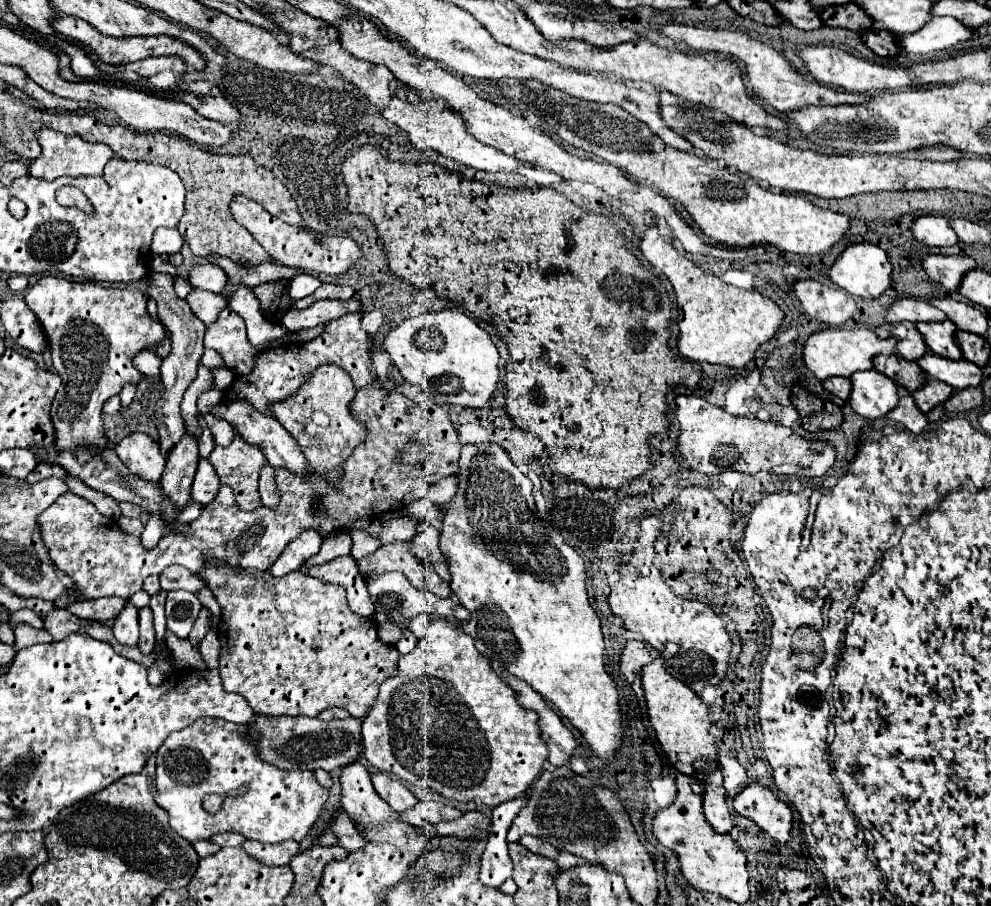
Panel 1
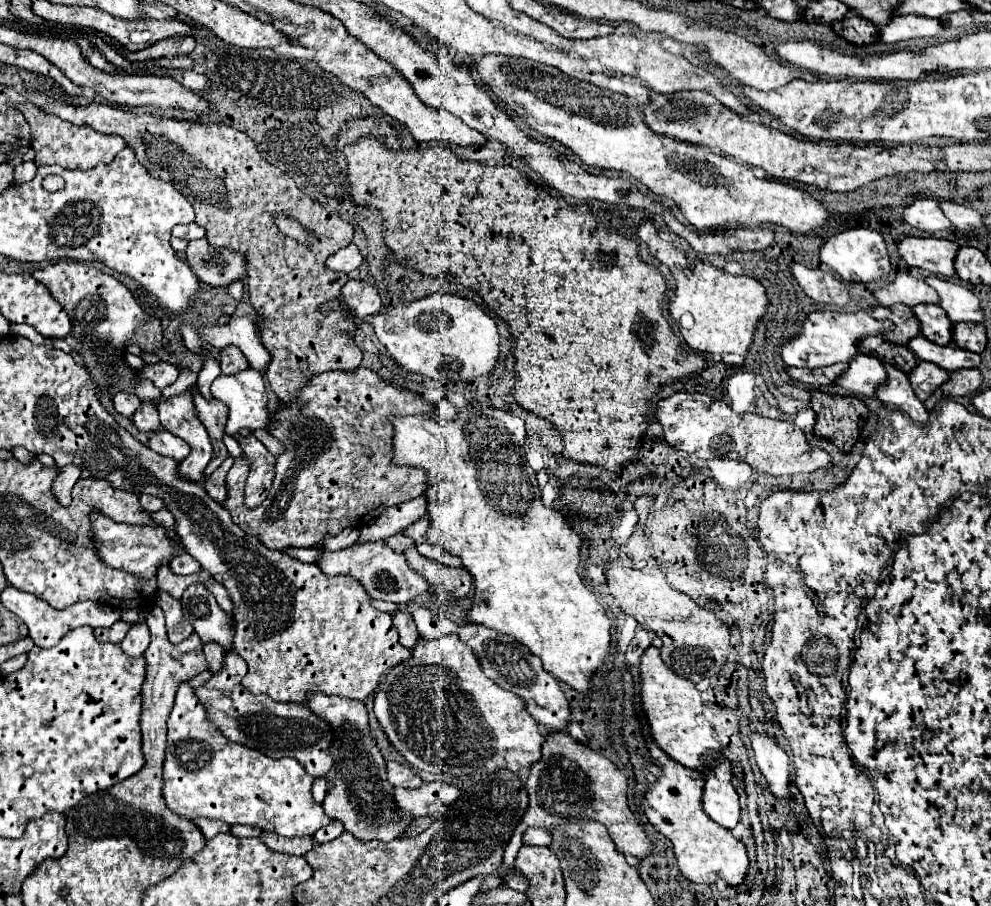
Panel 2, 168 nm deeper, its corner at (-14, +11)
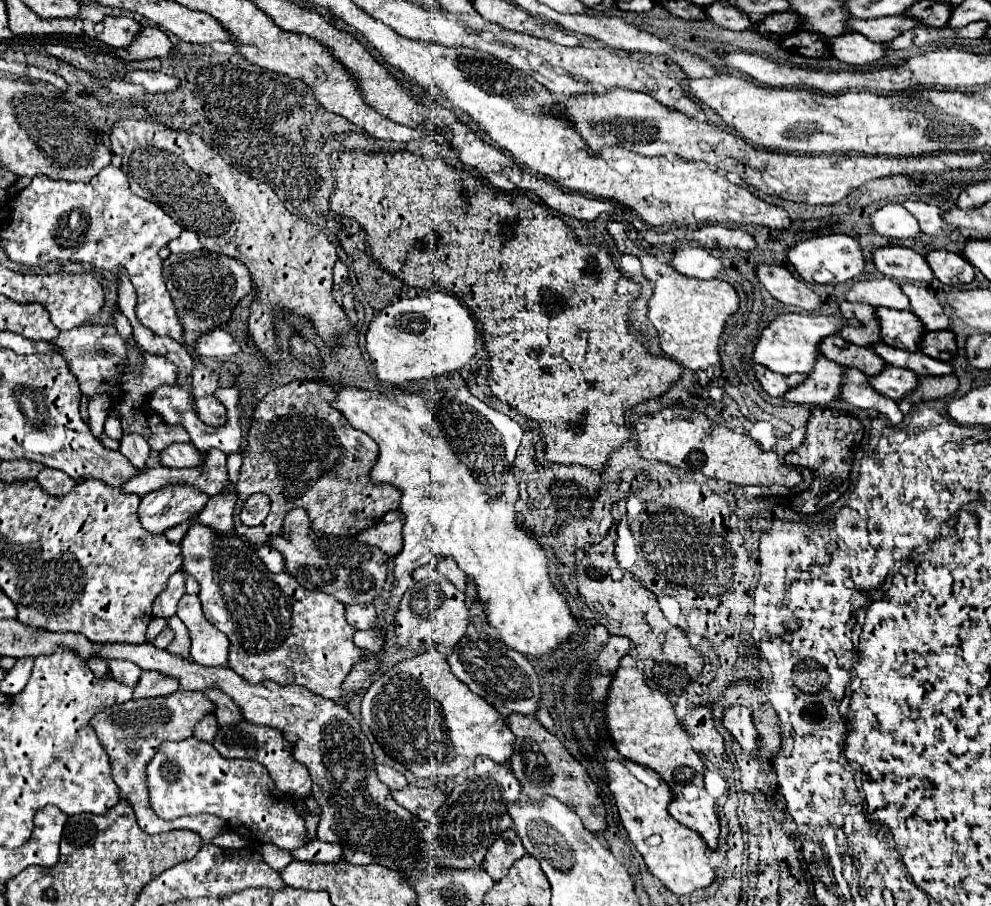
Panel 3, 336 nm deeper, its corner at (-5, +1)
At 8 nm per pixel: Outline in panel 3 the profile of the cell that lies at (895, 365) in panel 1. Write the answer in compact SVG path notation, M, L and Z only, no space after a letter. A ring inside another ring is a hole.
M834 334L834 336L828 336L826 340L822 340L820 352L838 364L858 368L868 376L880 374L886 368L886 362L872 348L862 348L862 346L850 344L840 334Z

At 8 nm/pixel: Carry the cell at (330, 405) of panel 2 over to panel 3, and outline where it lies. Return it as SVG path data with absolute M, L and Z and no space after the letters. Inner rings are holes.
M294 380L286 386L274 388L258 402L248 434L248 448L244 452L240 476L234 484L238 496L234 506L234 530L240 538L246 538L250 546L270 546L270 538L282 534L282 522L286 514L294 508L308 510L312 530L326 536L354 536L360 530L378 524L388 512L400 508L400 490L388 484L378 484L370 478L378 456L378 444L368 434L352 428L346 418L330 406L334 398L336 388L332 384L322 384L314 380ZM254 492L264 492L270 496L270 514L260 526L250 528L238 520L238 510L242 508L242 502Z

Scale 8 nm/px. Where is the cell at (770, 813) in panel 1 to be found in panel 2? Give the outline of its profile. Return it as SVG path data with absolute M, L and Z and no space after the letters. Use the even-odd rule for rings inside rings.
M751 732L751 748L757 760L757 766L761 768L763 776L767 778L767 784L771 792L777 798L789 796L789 758L785 750L767 734L767 732Z

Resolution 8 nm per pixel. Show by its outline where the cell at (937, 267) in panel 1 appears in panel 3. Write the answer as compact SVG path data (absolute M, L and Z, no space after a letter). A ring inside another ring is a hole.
M898 244L878 248L874 252L874 264L884 276L894 280L912 280L924 284L934 280L934 272L930 270L926 256Z

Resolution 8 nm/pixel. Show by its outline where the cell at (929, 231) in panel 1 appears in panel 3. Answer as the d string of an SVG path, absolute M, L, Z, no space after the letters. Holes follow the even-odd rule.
M888 204L876 210L870 216L870 224L874 232L886 238L914 238L922 234L918 220L900 204Z

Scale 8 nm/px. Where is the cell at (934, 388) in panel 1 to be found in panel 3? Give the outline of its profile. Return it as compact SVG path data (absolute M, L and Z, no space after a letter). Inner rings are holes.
M886 366L886 370L878 376L870 378L870 384L884 396L894 398L896 402L902 402L908 394L912 394L918 388L920 378L910 372L910 370L902 370L896 366Z

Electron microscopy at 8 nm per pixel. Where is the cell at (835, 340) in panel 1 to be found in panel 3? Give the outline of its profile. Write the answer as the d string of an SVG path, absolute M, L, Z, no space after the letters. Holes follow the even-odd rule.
M782 314L762 332L752 358L778 374L810 374L814 370L814 362L820 356L818 342L832 334L838 334L840 328L846 326L846 318L836 316L820 316L820 314Z

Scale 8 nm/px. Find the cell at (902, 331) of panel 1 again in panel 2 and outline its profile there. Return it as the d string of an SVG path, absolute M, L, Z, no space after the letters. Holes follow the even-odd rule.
M893 306L891 312L893 312L891 320L895 326L893 326L893 330L885 330L883 338L887 338L889 342L895 342L895 344L905 344L907 340L911 340L911 336L919 334L915 316L905 306Z

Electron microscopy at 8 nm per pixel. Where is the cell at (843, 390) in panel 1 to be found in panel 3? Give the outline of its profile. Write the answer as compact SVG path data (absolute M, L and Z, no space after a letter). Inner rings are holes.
M756 364L754 370L756 370L756 378L760 380L762 388L764 388L770 396L782 396L782 394L786 394L786 390L792 390L794 386L802 384L804 378L806 378L806 374L790 374L790 376L776 374L776 372L760 366L760 364Z

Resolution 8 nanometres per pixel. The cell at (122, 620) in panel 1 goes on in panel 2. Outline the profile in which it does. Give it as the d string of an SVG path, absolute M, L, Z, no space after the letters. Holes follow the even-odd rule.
M145 622L135 624L135 628L131 628L131 632L125 636L125 640L119 646L127 656L133 656L133 658L143 656L149 646L149 628L145 626Z

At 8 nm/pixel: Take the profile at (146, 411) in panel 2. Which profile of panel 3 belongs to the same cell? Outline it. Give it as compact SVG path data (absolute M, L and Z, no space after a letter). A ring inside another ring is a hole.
M124 434L120 440L120 450L136 468L144 468L146 458L150 456L150 446L146 446L142 434Z

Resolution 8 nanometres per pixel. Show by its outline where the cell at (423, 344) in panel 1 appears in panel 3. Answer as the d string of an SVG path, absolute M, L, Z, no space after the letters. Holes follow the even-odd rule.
M430 292L386 306L368 326L368 354L382 382L402 384L462 370L476 356L476 324L466 306L444 292Z

